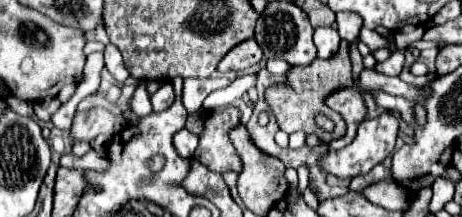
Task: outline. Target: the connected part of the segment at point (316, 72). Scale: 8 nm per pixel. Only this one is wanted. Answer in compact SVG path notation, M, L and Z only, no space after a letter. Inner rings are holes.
M348 41L340 43L340 49L336 55L332 55L326 61L314 59L310 65L306 67L294 67L288 73L288 85L286 87L270 87L266 91L266 101L272 109L272 113L278 119L278 125L282 131L286 133L294 133L294 131L304 131L306 135L316 135L324 141L332 141L336 137L342 137L346 131L344 119L330 107L326 107L326 95L330 95L330 91L338 91L338 87L350 87L352 83L352 65L350 65L350 55L348 55ZM316 115L326 115L336 127L332 133L326 133L324 129L320 129L314 121Z

